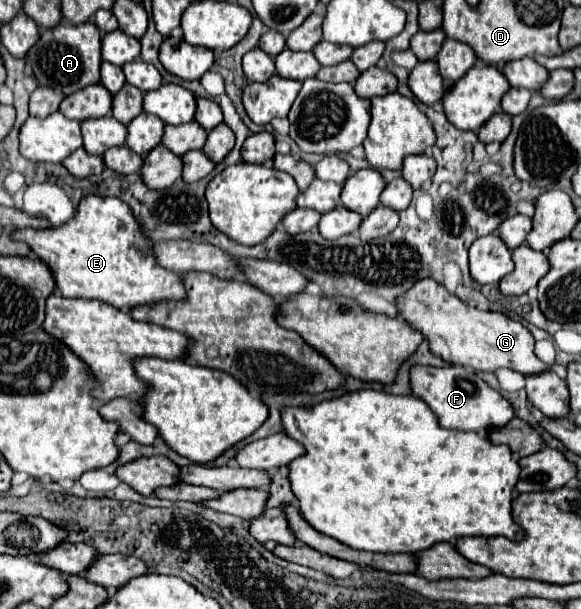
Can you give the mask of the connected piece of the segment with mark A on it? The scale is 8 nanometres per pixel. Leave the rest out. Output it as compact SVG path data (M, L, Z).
M93 22L87 24L57 24L55 28L41 30L39 40L33 44L31 52L27 52L25 62L31 66L33 76L43 86L49 86L65 96L85 88L87 84L99 82L99 66L101 66L101 34Z

